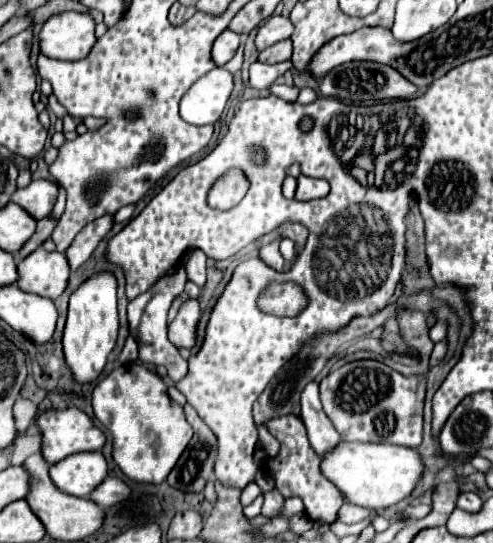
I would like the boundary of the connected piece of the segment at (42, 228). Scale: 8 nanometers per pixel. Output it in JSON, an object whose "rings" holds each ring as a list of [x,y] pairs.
{"rings":[[[45,216],[45,218],[41,218],[39,222],[37,222],[37,230],[35,230],[35,234],[29,238],[29,242],[17,252],[17,260],[19,258],[25,258],[27,254],[31,254],[33,250],[37,250],[51,234],[53,234],[53,230],[55,230],[55,226],[57,226],[57,218],[51,218],[51,216]]]}

